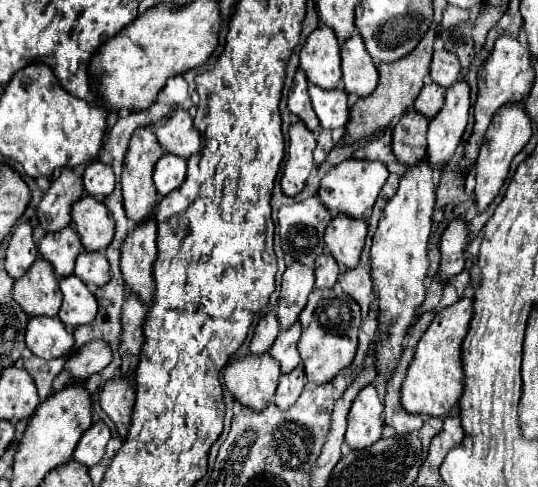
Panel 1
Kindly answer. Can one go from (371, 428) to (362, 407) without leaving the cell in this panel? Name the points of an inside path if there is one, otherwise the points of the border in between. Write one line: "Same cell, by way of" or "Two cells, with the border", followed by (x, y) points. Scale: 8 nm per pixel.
Same cell, by way of (372, 428)

